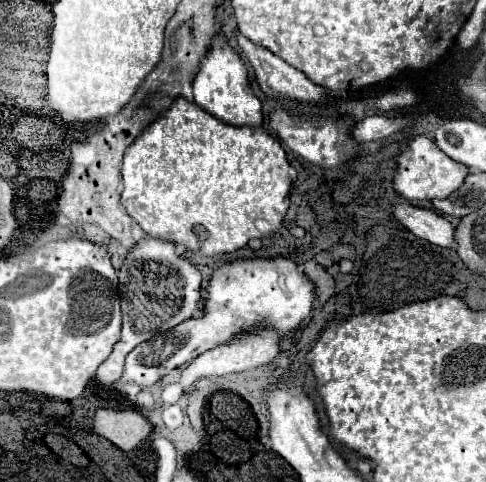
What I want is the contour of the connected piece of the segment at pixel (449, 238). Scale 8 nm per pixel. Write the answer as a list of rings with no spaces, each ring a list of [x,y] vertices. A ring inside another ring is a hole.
[[[408,202],[392,204],[394,218],[412,234],[436,246],[454,246],[454,224],[434,210],[418,208]]]

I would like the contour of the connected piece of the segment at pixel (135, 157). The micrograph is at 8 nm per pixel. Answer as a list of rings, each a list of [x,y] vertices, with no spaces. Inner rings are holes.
[[[178,96],[126,150],[122,176],[122,204],[146,234],[214,256],[234,252],[246,246],[250,238],[264,238],[280,230],[296,170],[290,166],[280,142],[266,128],[226,124],[210,116],[196,102]]]

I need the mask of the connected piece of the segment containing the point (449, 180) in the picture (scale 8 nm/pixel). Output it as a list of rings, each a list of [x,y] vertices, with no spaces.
[[[416,134],[410,138],[406,148],[396,156],[396,174],[392,188],[406,200],[434,200],[446,198],[462,186],[462,180],[468,176],[468,168],[448,158],[430,138]]]

